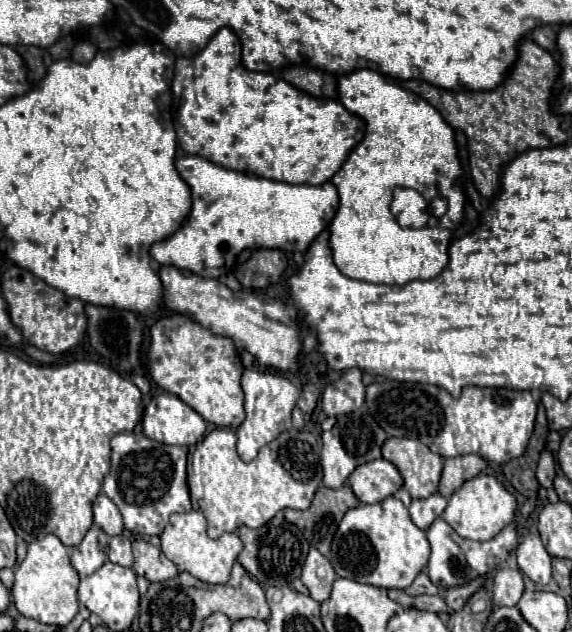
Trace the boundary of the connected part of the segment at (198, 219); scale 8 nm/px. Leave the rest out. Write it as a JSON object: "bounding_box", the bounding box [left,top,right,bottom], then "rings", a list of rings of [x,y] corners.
{"bounding_box":[151,156,339,278],"rings":[[[183,156],[175,162],[175,168],[191,188],[193,210],[175,236],[151,246],[151,258],[161,266],[175,266],[203,278],[219,278],[231,272],[237,254],[243,250],[309,250],[339,206],[331,182],[319,186],[277,182],[223,168],[201,156]]]}

